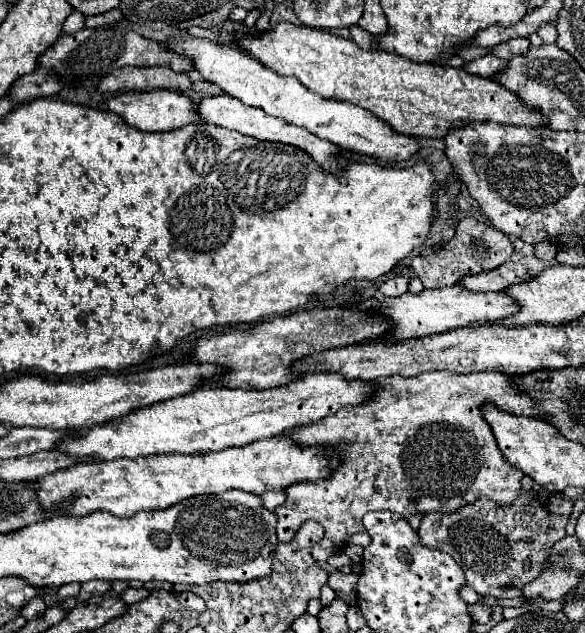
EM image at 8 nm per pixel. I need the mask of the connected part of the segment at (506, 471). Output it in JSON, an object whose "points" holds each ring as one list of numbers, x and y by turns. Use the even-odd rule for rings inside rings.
{"points":[[433,371,415,377,395,375,387,379,377,379,375,395,367,405,351,407,331,417,325,417,317,423,311,423,307,427,287,431,285,435,295,439,299,445,303,443,305,447,313,447,313,445,339,447,341,465,325,481,317,481,317,483,307,481,285,489,287,501,275,509,279,517,277,521,279,543,289,543,295,537,297,529,307,519,317,519,325,529,325,537,311,549,311,553,315,561,327,561,329,555,341,549,341,543,345,545,345,541,353,533,363,531,361,519,369,511,389,509,399,513,401,517,409,517,413,513,425,515,431,511,451,513,463,505,469,505,477,497,489,497,499,505,511,503,519,495,523,473,511,467,509,461,499,451,495,435,481,413,481,407,487,403,507,413,537,417,547,421,547,413,535,409,535,399,529,393,517,389,511,383,511,377,505,373,483,371,483,373,459,375,451,371]]}

